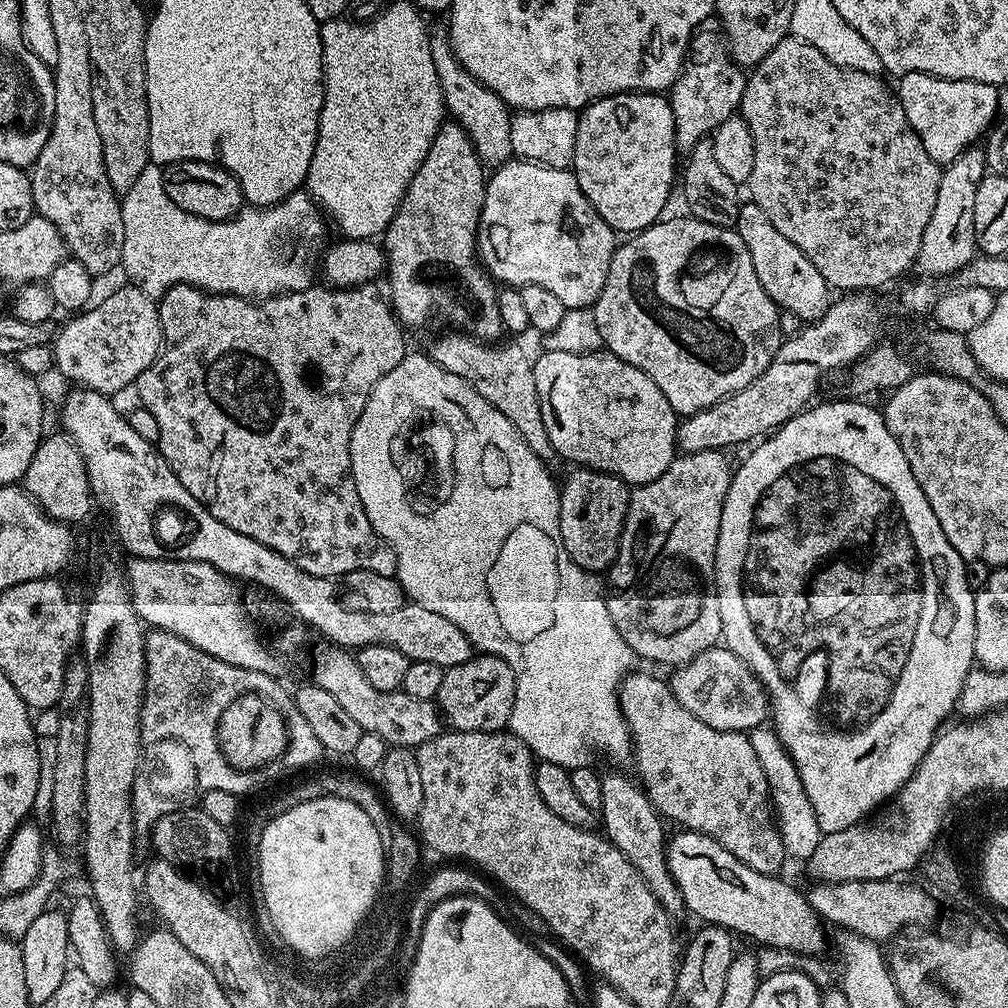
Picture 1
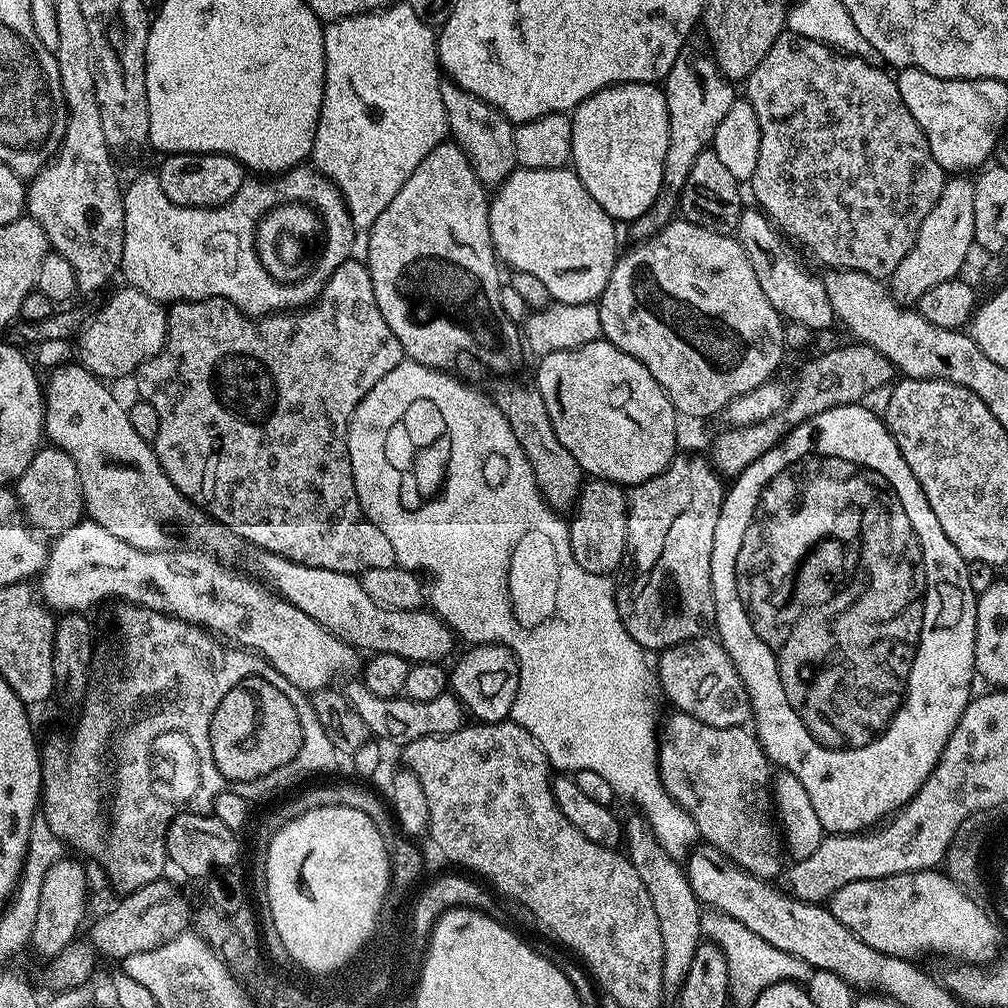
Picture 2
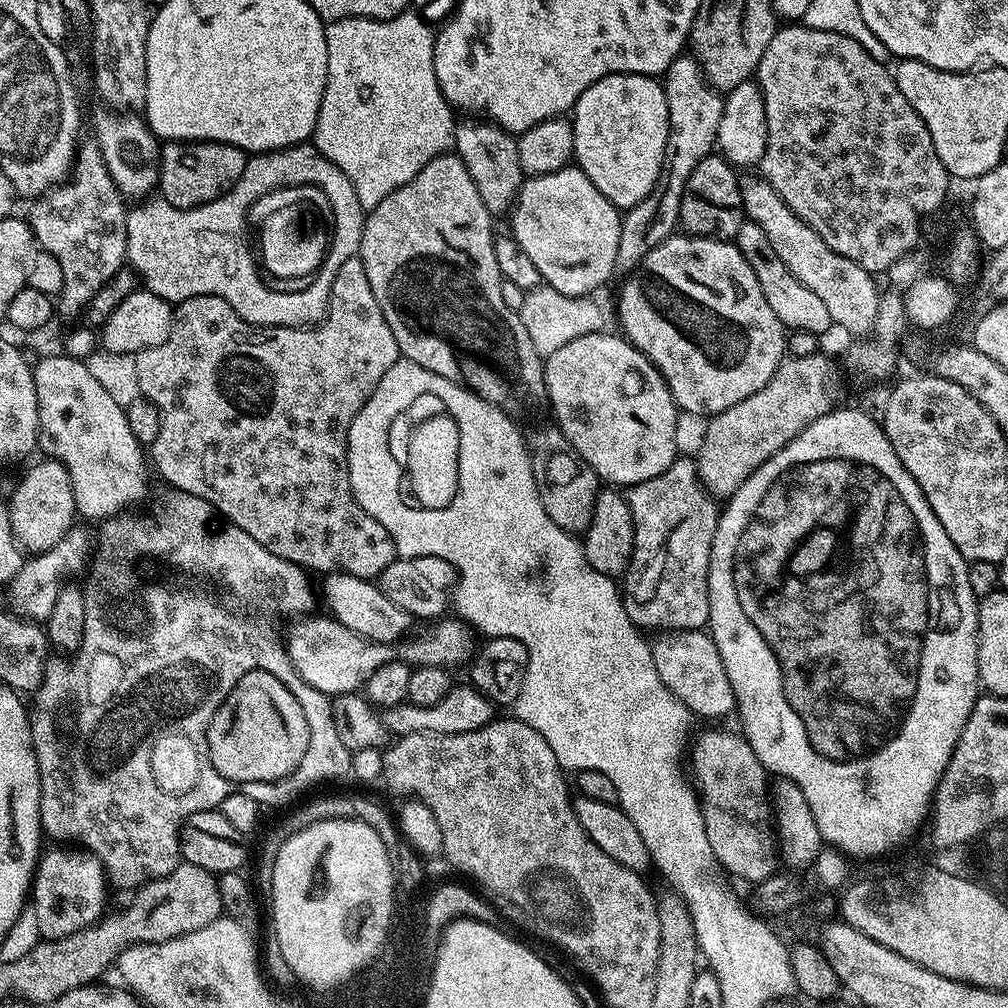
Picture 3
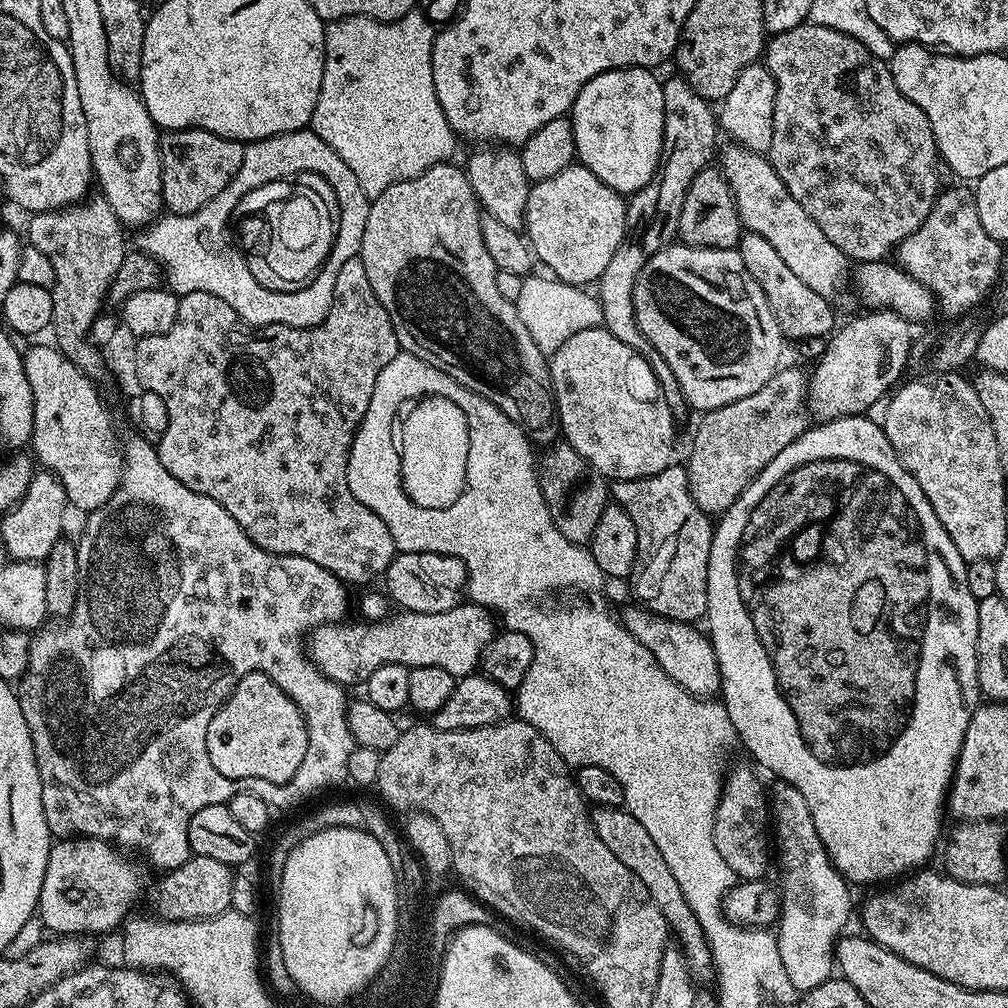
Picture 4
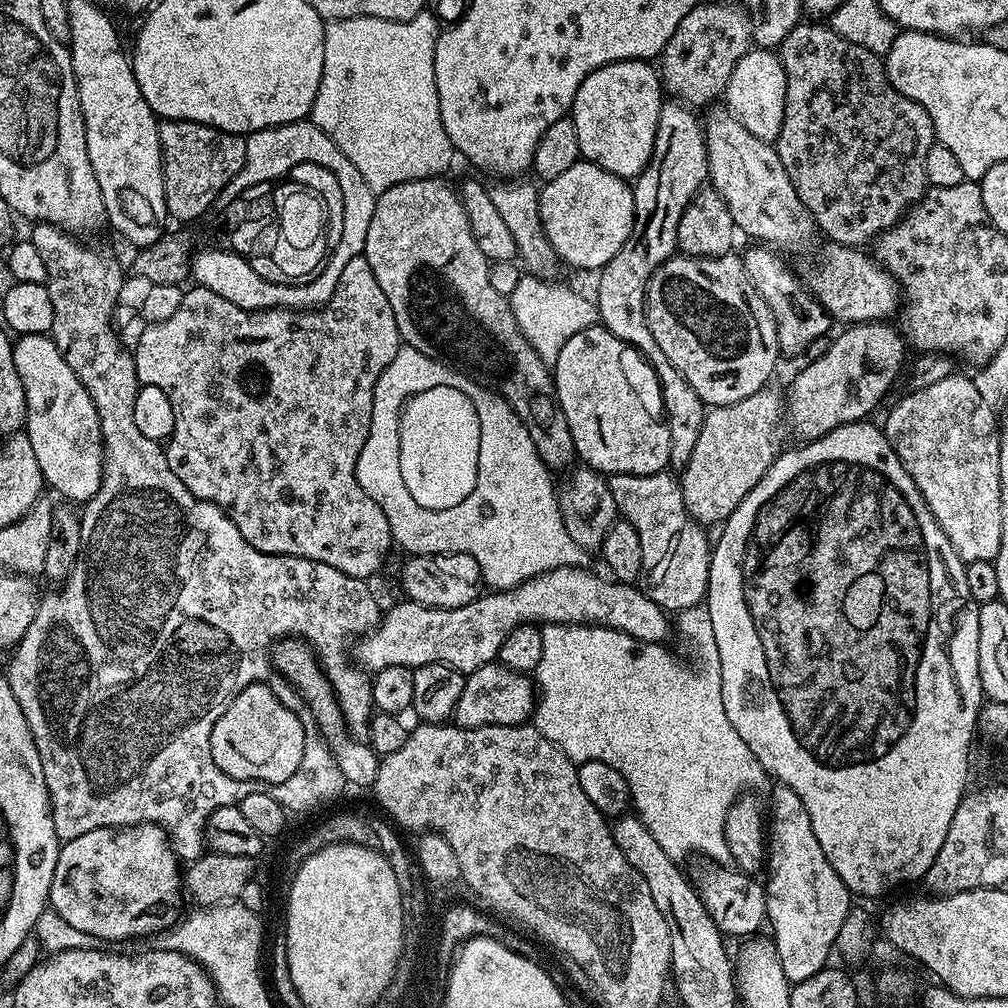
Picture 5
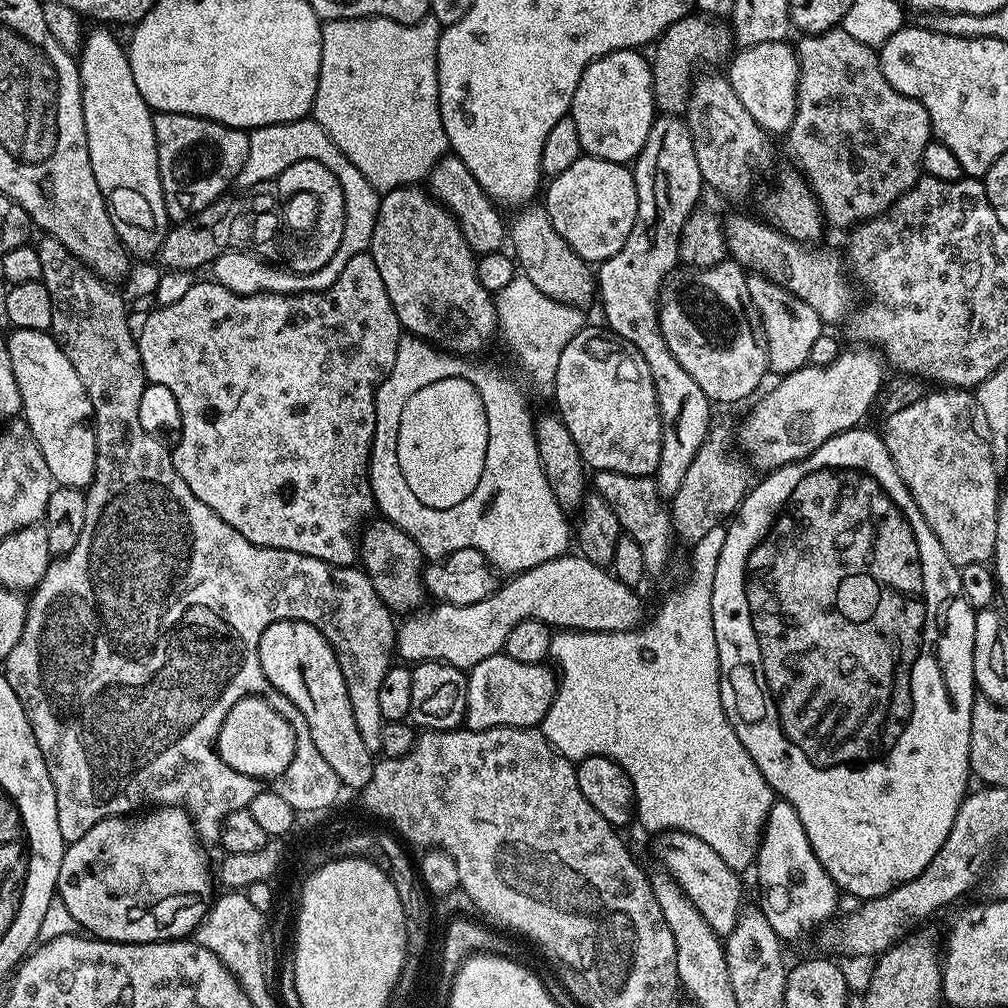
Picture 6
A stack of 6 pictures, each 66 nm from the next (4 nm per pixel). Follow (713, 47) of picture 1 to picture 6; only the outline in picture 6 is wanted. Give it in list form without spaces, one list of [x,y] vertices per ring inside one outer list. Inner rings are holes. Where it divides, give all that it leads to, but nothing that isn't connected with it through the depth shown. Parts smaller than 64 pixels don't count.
[[[657,115],[656,121],[650,126],[650,134],[646,134],[646,146],[637,154],[632,177],[636,179],[638,190],[638,218],[634,218],[634,230],[630,230],[630,238],[626,238],[626,246],[618,250],[609,260],[603,261],[598,268],[598,304],[604,307],[603,323],[611,331],[617,332],[626,342],[630,342],[642,354],[646,366],[650,370],[650,378],[654,382],[656,401],[662,422],[662,454],[658,458],[658,466],[654,479],[660,495],[671,498],[678,494],[678,486],[686,478],[686,469],[694,462],[694,454],[702,446],[708,436],[708,430],[713,423],[713,401],[702,394],[702,386],[678,366],[678,358],[670,354],[670,346],[662,338],[660,329],[660,286],[677,267],[680,255],[678,242],[680,231],[691,212],[696,211],[700,191],[705,191],[706,185],[702,178],[702,170],[698,170],[698,157],[694,154],[694,142],[685,121],[680,116]]]

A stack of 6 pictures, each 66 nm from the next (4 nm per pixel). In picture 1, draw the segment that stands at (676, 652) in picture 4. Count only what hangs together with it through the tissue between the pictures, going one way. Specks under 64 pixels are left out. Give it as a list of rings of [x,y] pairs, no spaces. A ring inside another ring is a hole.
[[[717,646],[698,654],[690,664],[679,665],[670,676],[672,693],[694,718],[714,726],[714,730],[743,732],[767,725],[770,720],[768,692],[762,682],[729,648]]]

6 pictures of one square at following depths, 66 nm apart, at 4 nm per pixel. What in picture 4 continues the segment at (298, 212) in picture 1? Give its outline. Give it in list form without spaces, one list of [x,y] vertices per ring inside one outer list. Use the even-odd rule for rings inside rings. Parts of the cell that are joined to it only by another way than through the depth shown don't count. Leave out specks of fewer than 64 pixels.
[[[311,130],[281,132],[280,135],[271,136],[265,140],[251,141],[245,147],[242,154],[242,166],[238,170],[238,174],[234,174],[234,178],[230,178],[226,190],[222,190],[222,194],[218,194],[218,198],[210,198],[210,202],[206,202],[206,206],[202,206],[185,216],[175,214],[157,216],[154,222],[149,223],[143,229],[145,232],[140,236],[138,248],[145,256],[149,256],[156,261],[166,288],[175,292],[179,297],[195,292],[214,294],[214,298],[222,298],[222,302],[226,302],[226,306],[230,306],[230,310],[234,310],[234,314],[238,314],[238,318],[242,318],[256,328],[270,326],[271,324],[282,324],[291,328],[317,328],[328,317],[332,309],[338,270],[342,270],[342,265],[350,262],[350,258],[360,254],[362,233],[366,230],[366,218],[370,218],[371,205],[372,200],[362,190],[358,178],[354,178],[354,172],[350,170],[350,166],[346,166],[346,162],[342,162],[342,158],[338,158],[338,154],[334,154],[332,147],[322,138],[318,138],[316,132]],[[303,172],[314,172],[320,175],[336,191],[336,202],[334,200],[334,208],[338,213],[336,239],[332,241],[332,249],[326,258],[326,262],[320,267],[320,272],[307,287],[274,292],[268,289],[266,285],[259,284],[255,274],[252,273],[251,266],[248,265],[249,257],[234,243],[233,233],[232,236],[228,233],[228,223],[231,222],[232,215],[235,214],[236,207],[239,206],[240,199],[243,196],[248,196],[251,192],[266,187],[268,180],[288,180],[291,176],[302,175]]]

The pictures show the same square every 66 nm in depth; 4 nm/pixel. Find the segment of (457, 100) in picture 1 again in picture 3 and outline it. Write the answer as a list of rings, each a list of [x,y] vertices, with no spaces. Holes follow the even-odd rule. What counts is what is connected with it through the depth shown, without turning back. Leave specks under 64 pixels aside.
[[[480,118],[462,120],[457,123],[455,153],[463,160],[474,179],[482,202],[493,216],[507,213],[514,202],[514,197],[524,181],[521,163],[518,162],[517,139],[500,125]]]

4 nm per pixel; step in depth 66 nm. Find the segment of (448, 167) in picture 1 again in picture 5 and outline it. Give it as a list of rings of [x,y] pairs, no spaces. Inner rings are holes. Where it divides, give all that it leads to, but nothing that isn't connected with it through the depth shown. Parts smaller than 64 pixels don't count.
[[[433,178],[402,182],[379,193],[374,218],[366,233],[363,256],[370,262],[374,278],[378,278],[378,286],[386,293],[390,310],[394,310],[394,322],[398,322],[401,341],[430,358],[451,362],[465,376],[499,392],[526,426],[530,442],[534,442],[538,458],[542,458],[544,465],[550,470],[571,469],[577,459],[576,447],[574,438],[570,438],[566,414],[562,414],[562,406],[556,400],[553,373],[549,365],[548,368],[544,365],[545,357],[536,352],[522,334],[512,314],[509,297],[498,294],[490,283],[490,261],[482,254],[480,243],[470,230],[459,191],[451,188],[444,178]]]

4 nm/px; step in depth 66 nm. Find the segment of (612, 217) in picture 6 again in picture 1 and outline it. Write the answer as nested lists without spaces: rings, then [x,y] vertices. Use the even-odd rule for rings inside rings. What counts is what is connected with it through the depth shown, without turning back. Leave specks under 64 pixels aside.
[[[512,158],[487,177],[480,231],[476,233],[476,251],[493,281],[518,289],[524,284],[546,286],[546,290],[553,292],[564,303],[565,309],[586,308],[595,305],[599,298],[617,247],[617,233],[601,218],[598,210],[590,206],[569,169],[547,168],[531,164],[528,160]]]

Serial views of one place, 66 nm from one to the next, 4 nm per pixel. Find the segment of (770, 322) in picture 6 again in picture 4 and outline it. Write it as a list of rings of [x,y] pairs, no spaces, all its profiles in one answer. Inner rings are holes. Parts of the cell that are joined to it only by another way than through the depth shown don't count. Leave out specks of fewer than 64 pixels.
[[[745,231],[740,237],[738,251],[754,282],[762,286],[762,294],[766,294],[766,302],[785,338],[799,342],[806,338],[827,337],[833,331],[832,323],[836,320],[835,314],[832,313],[833,301],[822,298],[822,294],[810,290],[806,282],[801,282],[786,267],[786,262],[782,262],[782,257],[775,252],[774,246],[770,246],[770,242],[762,238],[762,234]]]

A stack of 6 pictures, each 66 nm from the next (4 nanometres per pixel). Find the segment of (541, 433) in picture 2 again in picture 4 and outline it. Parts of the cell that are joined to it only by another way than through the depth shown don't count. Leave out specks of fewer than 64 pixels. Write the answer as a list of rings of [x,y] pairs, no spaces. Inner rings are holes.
[[[567,442],[545,447],[538,456],[538,471],[542,498],[550,510],[550,518],[554,518],[554,526],[558,526],[570,542],[587,545],[594,534],[594,526],[598,526],[598,518],[602,518],[602,510],[610,502],[609,481]]]

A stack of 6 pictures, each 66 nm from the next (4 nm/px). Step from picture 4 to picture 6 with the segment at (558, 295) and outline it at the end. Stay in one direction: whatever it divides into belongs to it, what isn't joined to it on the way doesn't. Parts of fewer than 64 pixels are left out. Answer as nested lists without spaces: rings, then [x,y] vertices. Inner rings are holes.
[[[517,274],[503,290],[495,293],[498,332],[508,343],[508,348],[520,359],[520,364],[540,384],[551,385],[558,374],[558,358],[566,350],[566,342],[586,326],[584,312],[547,297],[523,274]]]

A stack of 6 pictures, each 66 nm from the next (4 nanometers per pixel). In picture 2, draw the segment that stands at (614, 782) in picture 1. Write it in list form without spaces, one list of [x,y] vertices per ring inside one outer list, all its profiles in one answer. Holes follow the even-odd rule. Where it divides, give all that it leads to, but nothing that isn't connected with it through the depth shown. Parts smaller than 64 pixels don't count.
[[[632,814],[629,820],[623,821],[622,844],[634,870],[638,870],[638,878],[642,878],[642,886],[646,886],[650,894],[650,902],[654,902],[654,914],[658,914],[658,930],[662,930],[664,991],[675,994],[686,982],[695,951],[702,943],[700,899],[694,894],[688,881],[687,871],[681,863],[675,857],[666,854],[666,850],[662,850],[662,842],[654,838],[654,830],[645,816]]]

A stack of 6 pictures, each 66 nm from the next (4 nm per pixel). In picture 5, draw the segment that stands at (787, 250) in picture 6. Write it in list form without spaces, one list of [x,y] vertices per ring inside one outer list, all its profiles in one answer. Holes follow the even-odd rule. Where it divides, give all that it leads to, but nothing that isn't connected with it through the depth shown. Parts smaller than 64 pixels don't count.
[[[831,242],[825,243],[825,245],[825,248],[816,256],[816,268],[806,269],[804,274],[802,272],[802,280],[814,299],[828,311],[829,317],[833,321],[841,320],[841,325],[851,326],[865,322],[884,322],[892,318],[888,316],[894,315],[895,312],[897,315],[902,304],[902,293],[900,285],[888,273],[887,268],[876,263],[869,253],[868,256],[864,253],[867,251],[860,248],[847,248],[844,244],[833,244]]]

